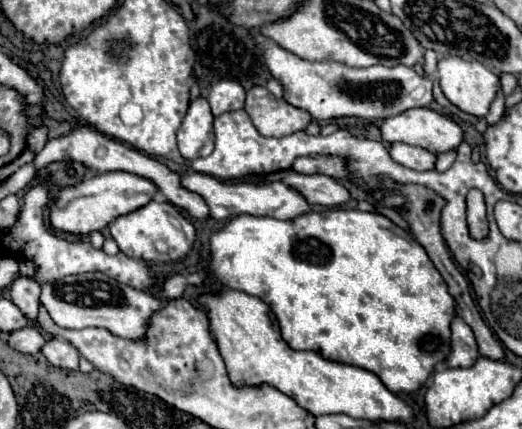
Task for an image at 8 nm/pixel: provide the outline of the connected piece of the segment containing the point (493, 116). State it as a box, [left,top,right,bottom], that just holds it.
[486,90,504,124]

